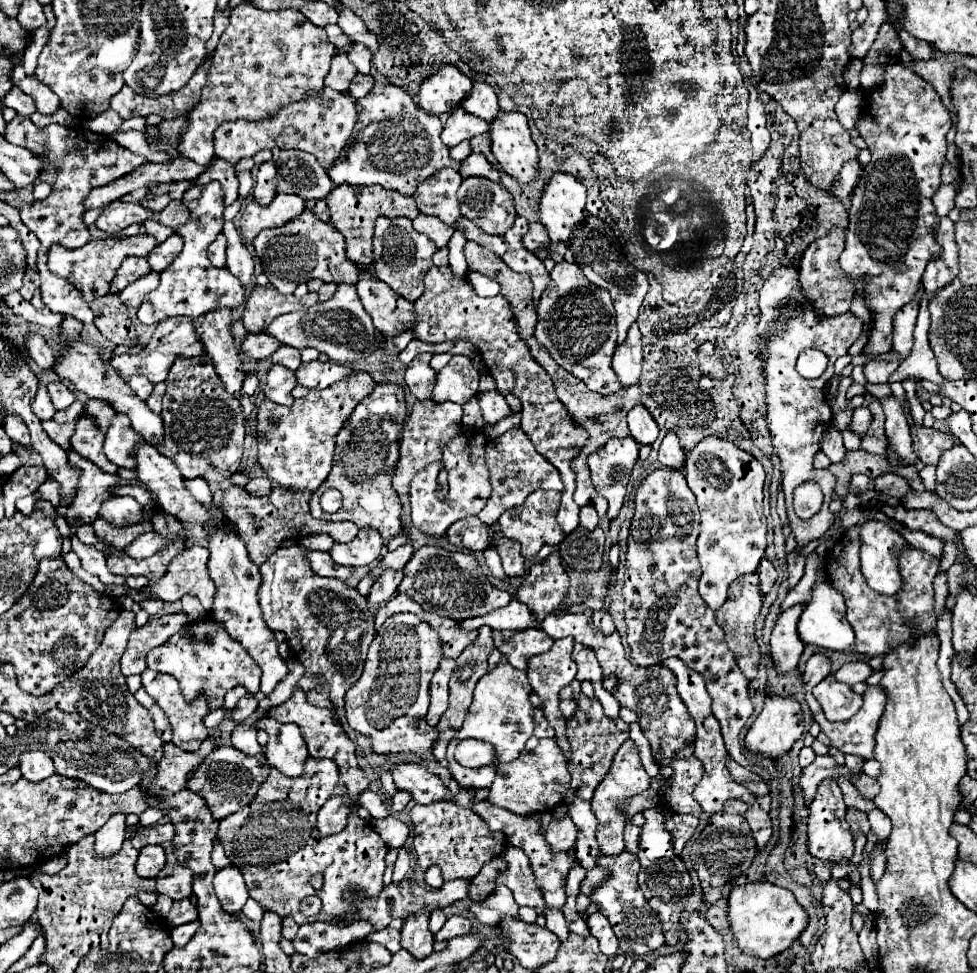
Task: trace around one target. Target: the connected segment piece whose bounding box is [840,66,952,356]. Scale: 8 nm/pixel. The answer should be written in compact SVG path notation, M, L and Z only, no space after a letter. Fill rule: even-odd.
M890 66L884 72L882 84L874 90L860 92L864 96L864 112L856 122L856 130L866 140L872 160L864 166L860 182L856 184L850 208L850 226L846 230L846 248L840 256L840 266L848 278L852 278L856 290L866 300L866 308L872 312L872 332L862 354L876 356L890 352L892 348L892 316L914 300L916 292L922 286L922 274L930 260L942 254L940 244L936 242L934 230L940 222L936 208L932 204L932 194L940 188L940 168L946 156L946 132L952 126L950 114L944 108L938 92L924 82L918 74L904 66ZM868 278L866 284L860 280Z

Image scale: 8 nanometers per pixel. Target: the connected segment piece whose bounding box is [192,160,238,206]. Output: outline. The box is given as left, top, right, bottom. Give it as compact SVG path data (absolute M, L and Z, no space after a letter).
M212 160L208 170L204 170L204 174L200 174L200 178L196 178L196 182L192 182L192 184L208 184L212 180L218 180L222 184L224 194L226 194L226 206L238 198L238 178L236 178L234 166L230 162Z

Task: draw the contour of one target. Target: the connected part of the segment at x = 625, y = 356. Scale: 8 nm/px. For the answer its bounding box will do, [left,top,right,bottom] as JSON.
[614,324,642,388]

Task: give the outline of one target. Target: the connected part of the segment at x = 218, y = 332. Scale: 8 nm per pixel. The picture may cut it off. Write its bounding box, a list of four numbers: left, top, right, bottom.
[194,310,244,398]

